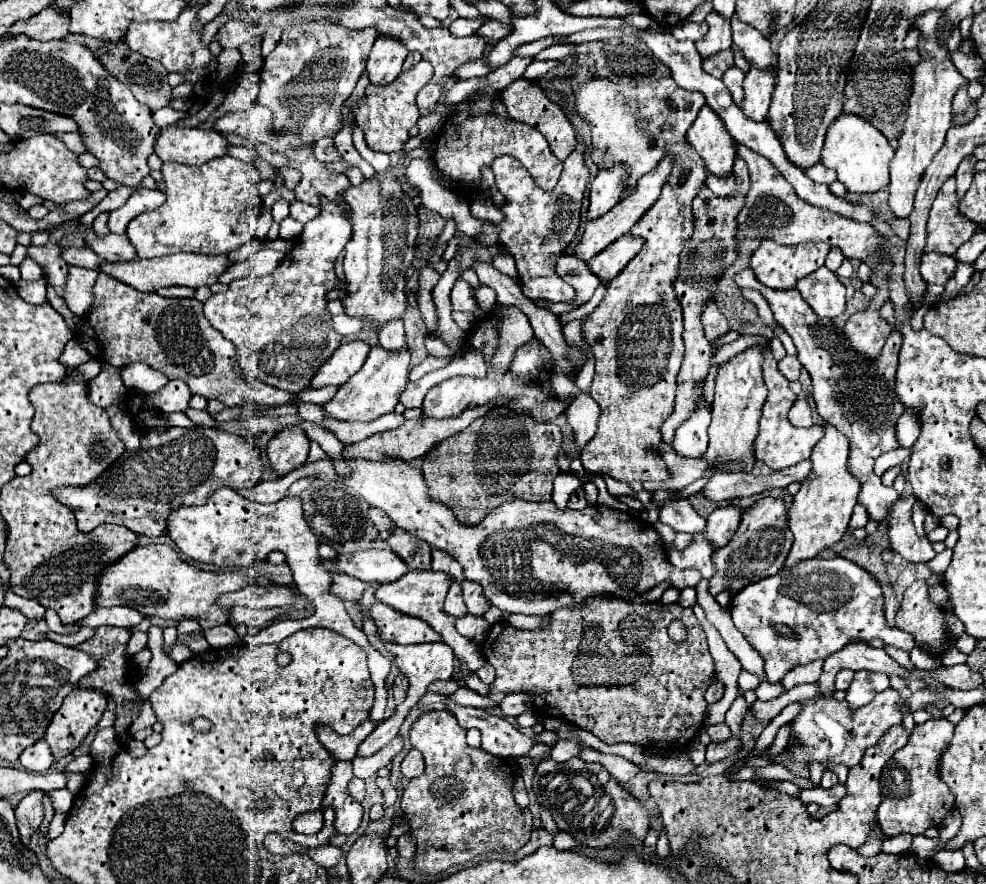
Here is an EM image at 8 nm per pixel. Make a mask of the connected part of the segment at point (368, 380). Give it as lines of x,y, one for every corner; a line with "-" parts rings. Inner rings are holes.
373,346
363,368
353,374
343,386
339,386
333,400
323,404
323,410
337,418
347,422
373,422
383,414
389,414
395,410
401,392
407,386
409,376
409,364
411,364
411,352
405,348
403,352
385,352
385,348

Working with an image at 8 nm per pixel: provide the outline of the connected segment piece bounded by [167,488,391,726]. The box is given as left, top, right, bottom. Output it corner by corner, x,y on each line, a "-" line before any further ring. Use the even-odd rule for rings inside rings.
219,488
219,492
213,492
213,496
203,506
183,506
171,512
167,518
167,534
189,558
195,558
199,562
211,562
217,566
249,566
255,560
265,560
267,554
273,550
283,552
293,570
293,578
299,592
305,594
315,606
315,614
305,618
303,628
321,626
339,632
367,652
369,672
375,684
375,704
369,718
375,726
383,722
383,712
387,704
385,678
391,670
391,662
369,646
363,630
359,630
349,618
343,600
339,600
339,596
331,596
331,572
327,572
327,568
319,564
319,538
309,530
307,522
303,520
301,498
283,498
265,506
241,496
237,490

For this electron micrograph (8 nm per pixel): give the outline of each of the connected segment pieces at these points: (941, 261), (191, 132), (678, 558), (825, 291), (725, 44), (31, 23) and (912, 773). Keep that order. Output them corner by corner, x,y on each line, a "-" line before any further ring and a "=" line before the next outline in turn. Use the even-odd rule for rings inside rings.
923,254
921,256
921,266
919,272
925,282
933,284
947,284
951,274
955,272
955,258
943,256
943,254
=
163,128
157,138
157,156
163,162
179,162
199,166
213,158
227,156
229,142
215,130
203,128
=
695,534
695,542
682,551
671,547
668,550
668,559
680,569
697,568
705,580
709,580
715,574
715,564
711,564
711,546
703,540
701,534
=
827,268
811,272
795,286
819,318
835,318
845,310
845,286
=
715,10
711,14
707,14
705,24
709,26
709,32
705,34
703,40
697,42
697,52
705,58
711,56
719,50
725,50
733,44
731,40
731,24
727,18
723,18
721,14
717,14
=
49,6
29,20
19,20
17,24
13,24
7,34
27,34
35,40
65,38
69,34
69,14
=
947,718
927,720
925,724
917,724
909,742
893,754
887,762
887,768
881,772
881,804
877,808
877,824
887,838
897,834
925,834
927,828
939,826
945,812
951,808
953,794
937,774
937,758
943,746
953,736
953,724

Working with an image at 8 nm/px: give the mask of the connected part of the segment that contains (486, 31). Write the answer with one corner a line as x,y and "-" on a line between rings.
485,20
477,32
477,36
483,36
485,40
501,40
503,36
509,36
509,34
511,34
511,26
503,26
495,20

